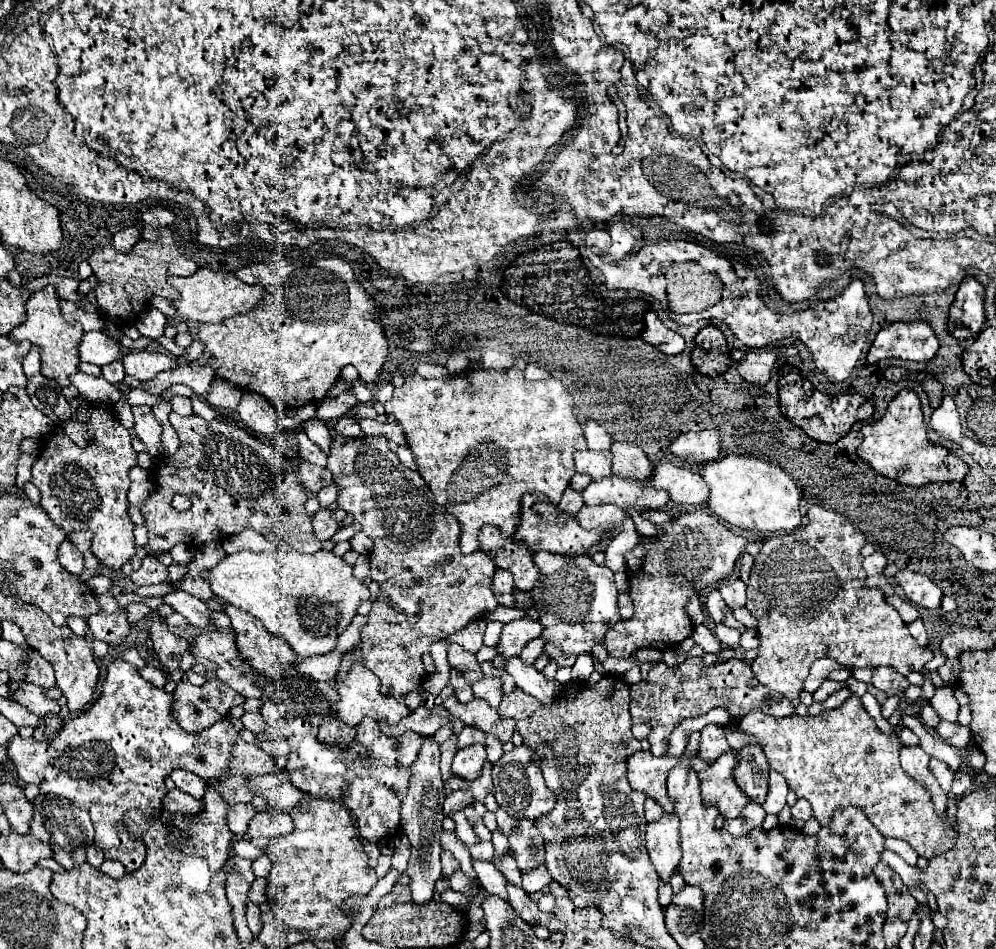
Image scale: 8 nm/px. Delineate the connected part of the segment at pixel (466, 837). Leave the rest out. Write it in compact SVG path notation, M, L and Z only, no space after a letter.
M462 811L450 813L450 819L456 823L454 833L458 835L458 839L460 839L462 843L466 843L466 845L474 845L474 843L478 843L476 835L474 835L474 831L472 831L472 827L470 827L470 823L468 823L466 815L462 815Z

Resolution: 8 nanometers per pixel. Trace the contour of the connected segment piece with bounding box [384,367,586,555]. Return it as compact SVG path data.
M516 367L506 369L506 371L488 371L488 373L486 371L484 373L468 373L466 371L466 373L460 373L458 377L447 380L422 379L420 375L412 375L404 381L402 387L394 389L392 399L384 407L386 407L386 413L394 415L400 421L400 425L404 427L408 445L414 451L416 461L418 461L418 473L422 475L422 479L432 489L432 493L436 497L436 503L440 507L444 507L446 511L450 511L458 519L458 523L460 523L460 549L462 549L464 555L470 555L474 549L478 549L478 531L484 525L498 527L502 537L510 537L514 533L514 529L520 521L520 501L522 501L524 493L542 493L542 495L548 497L548 501L552 505L558 505L564 489L568 487L568 481L574 477L572 455L574 455L574 451L586 449L586 439L584 439L584 433L582 433L582 425L578 423L578 419L572 413L572 395L568 393L568 389L554 377L544 379L544 381L526 381L522 371L518 371Z

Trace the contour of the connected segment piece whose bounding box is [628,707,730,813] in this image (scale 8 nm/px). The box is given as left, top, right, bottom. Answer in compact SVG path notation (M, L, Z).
M718 707L718 709L708 711L708 713L702 715L702 717L684 719L684 721L672 731L670 747L668 747L666 755L662 755L662 757L654 757L650 751L638 751L638 753L630 755L630 757L628 757L628 783L630 783L630 787L632 787L634 791L642 791L646 797L652 797L652 799L664 809L664 813L670 813L670 809L674 807L674 803L668 799L666 776L669 770L678 764L682 753L684 753L684 747L686 747L686 743L688 743L688 739L690 739L690 735L692 735L694 731L702 731L702 729L704 729L706 725L710 725L710 723L714 723L714 725L728 725L728 723L730 723L730 713L724 711L722 707Z

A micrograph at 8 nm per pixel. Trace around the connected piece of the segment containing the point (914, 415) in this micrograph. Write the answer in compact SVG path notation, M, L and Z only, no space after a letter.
M900 391L888 405L882 419L868 423L860 429L862 443L856 455L868 463L876 473L894 479L900 485L922 487L934 481L960 481L968 473L968 465L962 463L948 449L934 445L926 437L926 425L920 409L920 399L914 391Z

